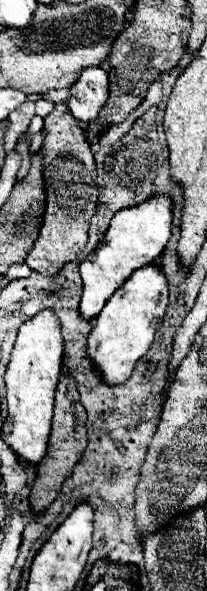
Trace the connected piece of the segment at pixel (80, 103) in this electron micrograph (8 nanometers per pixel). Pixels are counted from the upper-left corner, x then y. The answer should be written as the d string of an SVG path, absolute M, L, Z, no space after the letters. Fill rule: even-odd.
M86 68L70 92L72 96L68 100L68 108L72 116L82 124L82 128L88 130L108 100L108 74L102 68Z

